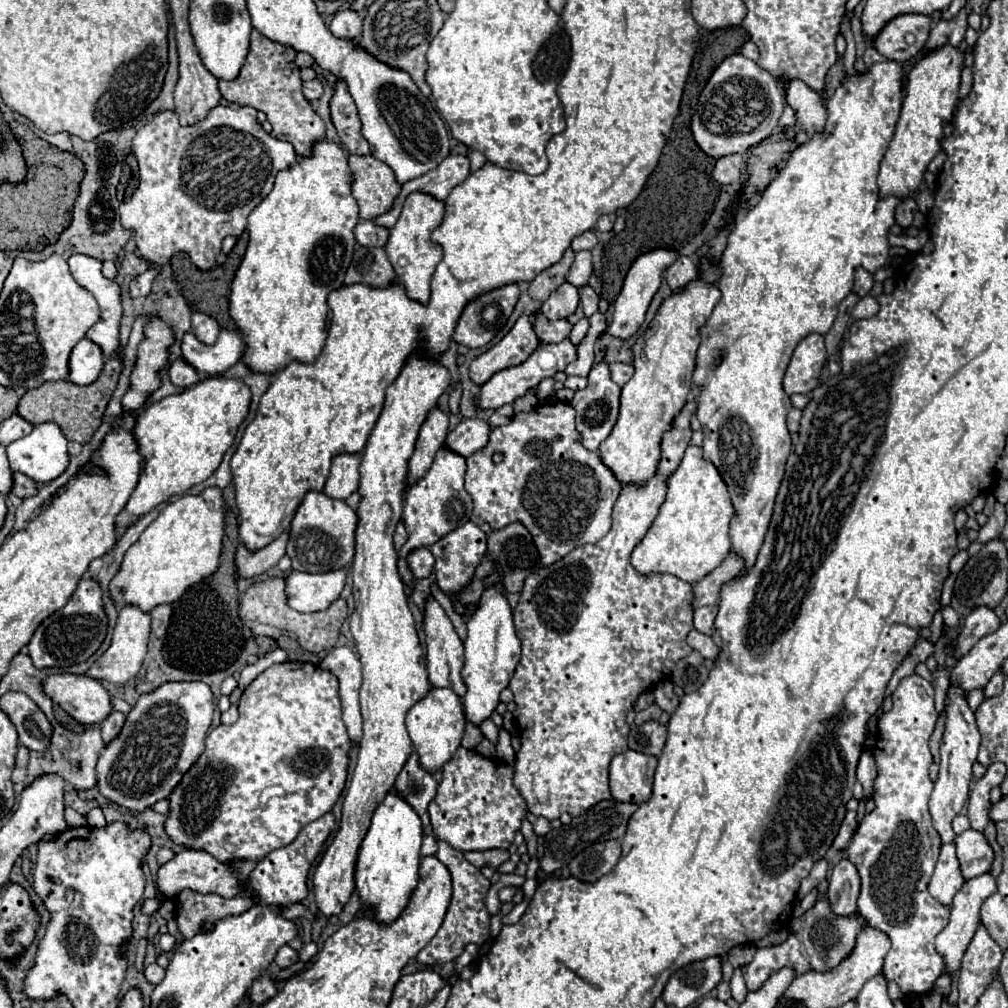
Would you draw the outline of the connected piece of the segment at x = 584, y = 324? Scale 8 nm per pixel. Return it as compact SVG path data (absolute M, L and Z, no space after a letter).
M586 317L581 319L577 324L575 324L571 330L571 333L569 335L569 338L571 342L574 345L578 345L585 334L587 333L587 330L589 329L589 321Z

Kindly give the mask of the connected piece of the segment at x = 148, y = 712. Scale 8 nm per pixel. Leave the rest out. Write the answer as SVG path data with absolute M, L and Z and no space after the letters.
M165 682L153 692L141 694L127 714L121 734L103 748L97 762L101 794L133 812L141 812L169 796L185 770L205 750L205 736L213 718L213 694L205 682Z

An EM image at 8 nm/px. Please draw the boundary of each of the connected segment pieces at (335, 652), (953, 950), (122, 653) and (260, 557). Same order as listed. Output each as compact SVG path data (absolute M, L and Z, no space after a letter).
M331 648L319 662L321 668L333 672L339 680L339 696L343 708L343 722L353 744L361 740L361 712L359 712L359 688L361 688L361 662L349 648Z
M987 872L987 874L981 874L973 880L967 880L963 884L963 888L955 894L953 898L953 904L951 904L951 918L949 918L949 924L937 934L935 938L935 950L943 956L943 964L945 964L945 974L953 978L953 974L959 970L961 966L961 958L979 926L979 910L981 910L981 904L987 896L991 896L993 892L997 890L997 882L995 878Z
M123 606L119 610L119 616L117 616L111 646L103 652L101 658L95 660L95 664L85 674L91 676L91 678L97 678L97 680L107 680L107 682L117 682L117 684L123 684L123 682L131 680L133 676L137 676L137 672L139 672L141 664L143 664L149 634L151 634L151 618L149 618L149 614L141 612L135 606Z
M283 532L277 540L273 540L269 546L257 552L249 552L243 544L237 546L235 552L235 568L237 568L237 578L257 578L265 574L271 566L275 566L283 556L285 556L285 546L287 546L289 534Z

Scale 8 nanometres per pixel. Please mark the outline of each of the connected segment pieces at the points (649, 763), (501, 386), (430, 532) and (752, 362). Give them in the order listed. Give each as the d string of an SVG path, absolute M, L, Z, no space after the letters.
M635 750L617 754L609 766L609 786L615 800L643 804L651 796L657 758Z
M569 338L563 340L563 342L559 342L559 344L542 344L523 364L513 366L513 368L499 370L499 372L495 372L485 384L481 384L479 396L477 396L475 404L477 404L477 408L481 408L481 410L495 410L495 408L499 408L499 406L503 406L503 404L511 404L515 398L523 396L529 388L537 388L537 384L539 384L543 378L555 376L557 370L565 370L565 366L567 366L569 362L573 362L575 358L577 358L577 346L573 346L573 344L569 342Z
M443 446L435 454L433 466L425 474L425 478L421 478L415 486L411 486L407 490L405 504L403 504L403 524L405 524L409 536L407 536L407 542L403 544L403 548L399 550L399 560L397 560L399 576L405 586L409 586L409 588L415 586L415 576L407 564L409 552L423 548L423 546L433 546L445 534L449 534L451 530L469 522L471 510L473 510L473 500L469 498L469 494L463 488L463 478L465 478L465 458Z
M879 62L873 64L869 68L867 74L859 74L859 76L847 76L841 86L835 90L833 98L827 100L827 126L821 134L811 136L805 144L801 144L789 158L785 170L781 170L781 174L765 188L765 192L761 194L761 200L755 208L751 208L739 222L735 222L735 226L729 232L729 240L727 240L727 248L721 256L721 278L717 282L719 290L721 290L721 300L715 306L713 314L707 318L707 322L701 326L701 344L695 356L695 370L693 370L693 402L697 404L695 408L695 416L701 422L701 432L703 432L703 458L713 462L715 468L719 470L721 478L727 484L729 496L731 496L731 504L735 510L735 516L731 518L731 528L729 528L729 538L731 538L731 550L743 560L745 568L743 572L749 572L755 564L755 558L759 554L759 548L763 544L771 514L773 514L773 504L775 504L775 496L777 490L781 486L783 474L785 474L785 462L787 456L791 454L791 436L785 424L787 412L793 408L789 396L783 390L783 376L785 370L789 366L789 358L795 350L795 346L809 334L817 332L817 334L827 334L835 316L837 316L837 306L841 304L841 300L851 292L853 288L853 272L857 266L865 266L869 272L875 272L879 268L883 268L889 262L889 242L887 242L887 232L891 228L891 224L895 224L895 208L899 204L899 198L879 198L879 188L877 188L877 174L879 174L879 164L883 154L889 148L895 124L899 120L899 112L901 112L901 104L903 104L903 74L901 74L901 64L899 62Z

